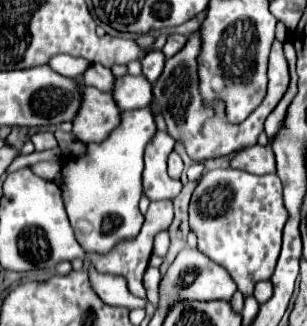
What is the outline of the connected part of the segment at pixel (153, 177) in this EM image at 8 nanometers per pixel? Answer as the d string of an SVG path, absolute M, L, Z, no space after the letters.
M157 131L145 147L143 193L151 201L175 199L181 193L181 181L167 175L167 157L173 151L173 145L175 141L165 131Z

